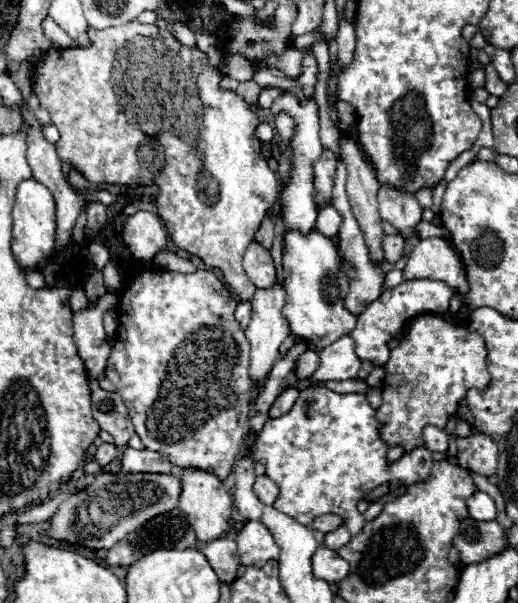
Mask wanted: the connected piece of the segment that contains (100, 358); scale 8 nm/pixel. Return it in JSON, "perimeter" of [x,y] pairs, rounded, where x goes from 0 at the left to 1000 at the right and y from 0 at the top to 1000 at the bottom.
{"perimeter":[[[207,484],[199,494],[183,501],[183,507],[172,507],[168,514],[141,521],[141,564],[172,627],[195,627],[203,620],[207,597],[218,584],[218,567],[203,551],[195,527],[199,517],[222,511],[222,504],[226,491],[218,484]]]}

